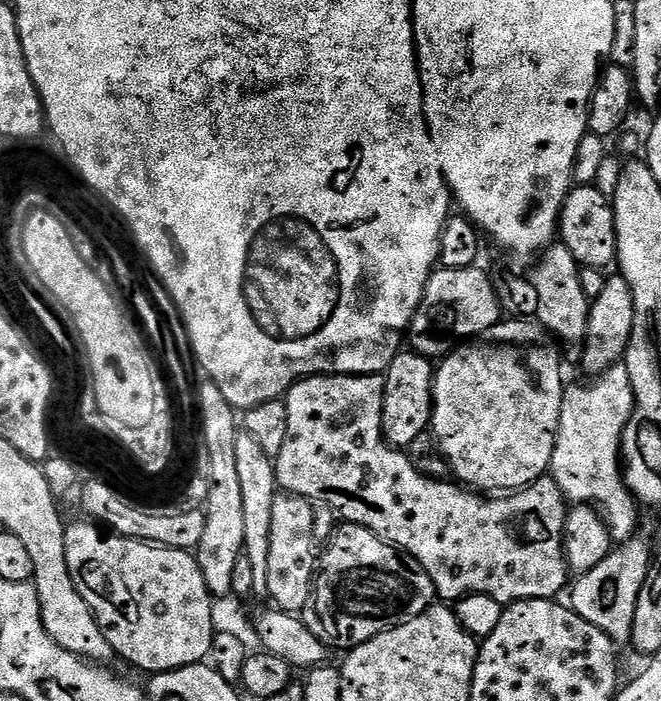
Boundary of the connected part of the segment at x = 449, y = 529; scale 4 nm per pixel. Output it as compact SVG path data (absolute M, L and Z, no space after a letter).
M321 374L301 378L288 389L286 403L288 405L288 425L286 426L286 446L282 446L282 454L274 458L276 465L276 483L285 493L294 496L304 496L313 502L321 500L329 504L334 511L340 512L340 520L349 524L357 524L366 530L370 530L375 536L381 536L383 540L395 546L401 553L407 554L413 560L424 567L426 574L436 587L437 597L444 602L455 602L463 596L474 594L487 594L502 605L515 604L517 600L551 600L559 597L559 592L569 587L570 573L568 559L564 557L564 523L568 517L569 505L564 499L562 490L550 478L536 480L527 488L521 488L511 494L504 494L497 498L495 495L484 495L475 490L469 490L456 482L448 480L431 480L422 475L412 465L407 451L392 447L384 438L382 430L382 402L384 401L383 375L370 376L342 376L339 374Z

